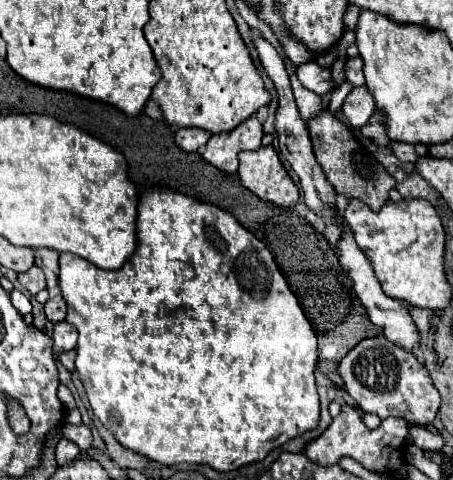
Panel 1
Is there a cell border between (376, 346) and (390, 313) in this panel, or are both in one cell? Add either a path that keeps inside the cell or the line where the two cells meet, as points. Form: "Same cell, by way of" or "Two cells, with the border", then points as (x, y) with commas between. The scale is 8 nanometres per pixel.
Two cells, with the border (383, 333), (385, 334), (385, 337), (389, 339), (389, 341), (396, 343), (396, 346), (399, 346), (400, 348), (403, 347), (404, 350), (413, 352)

